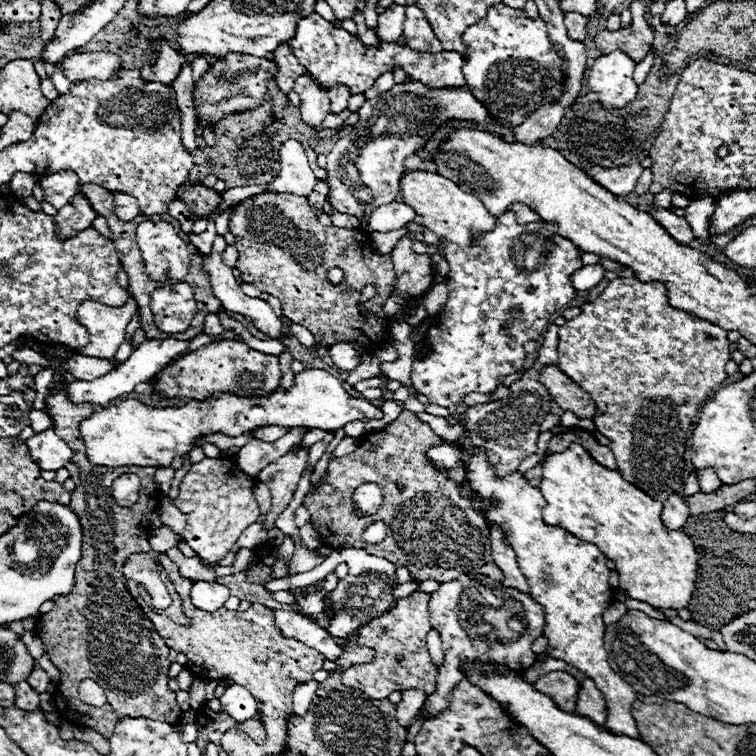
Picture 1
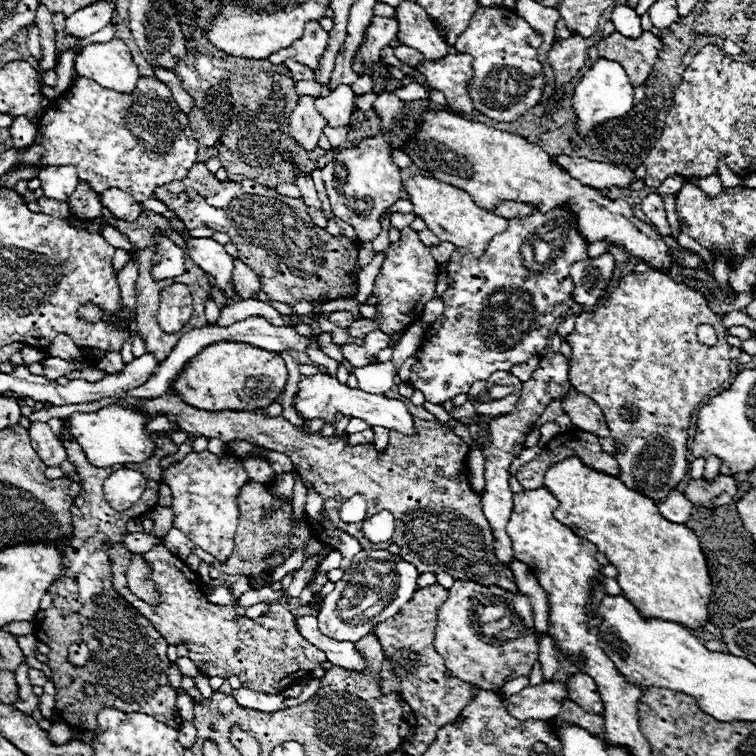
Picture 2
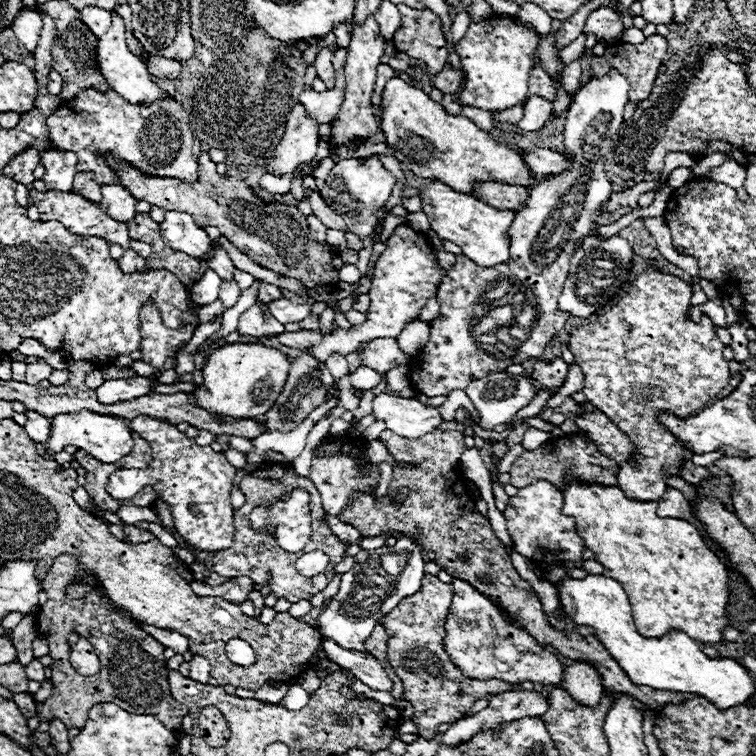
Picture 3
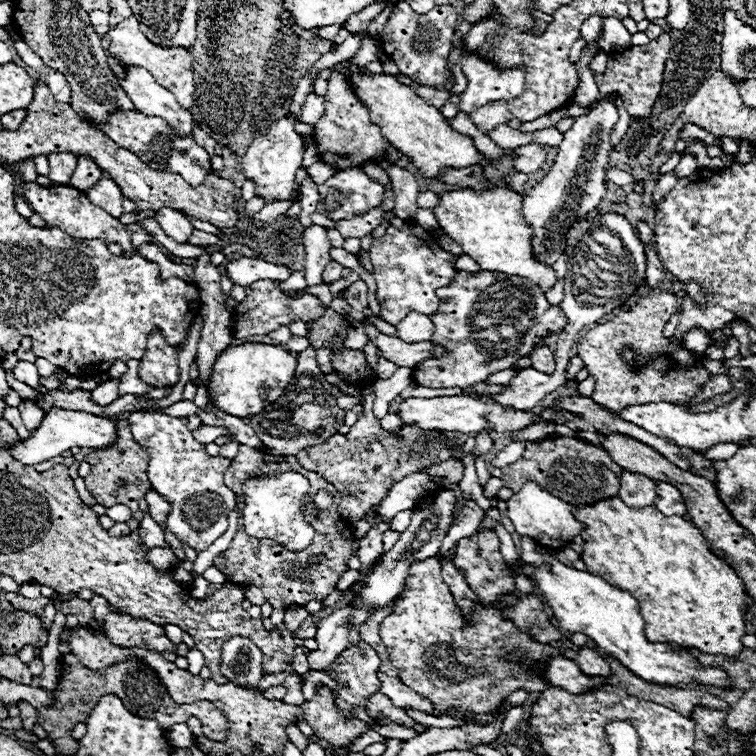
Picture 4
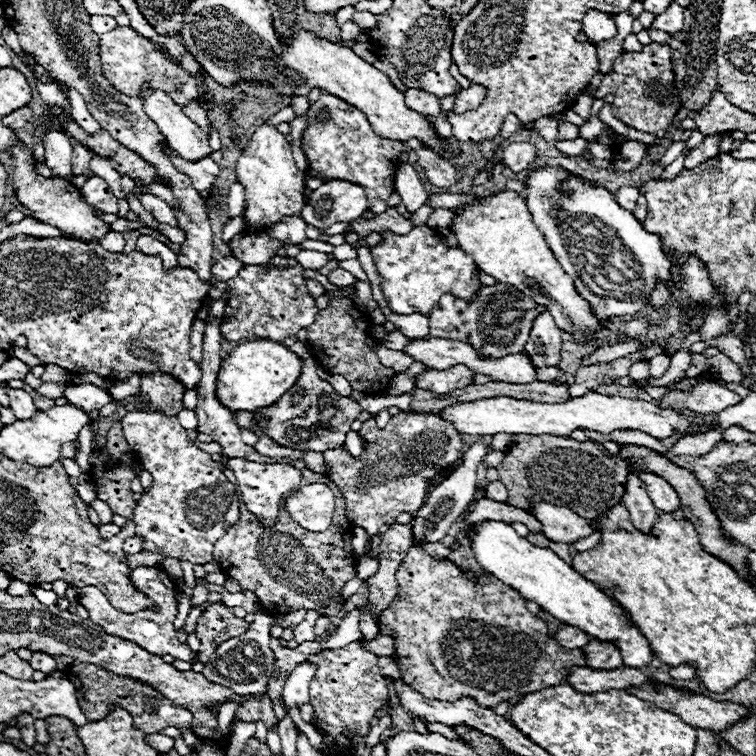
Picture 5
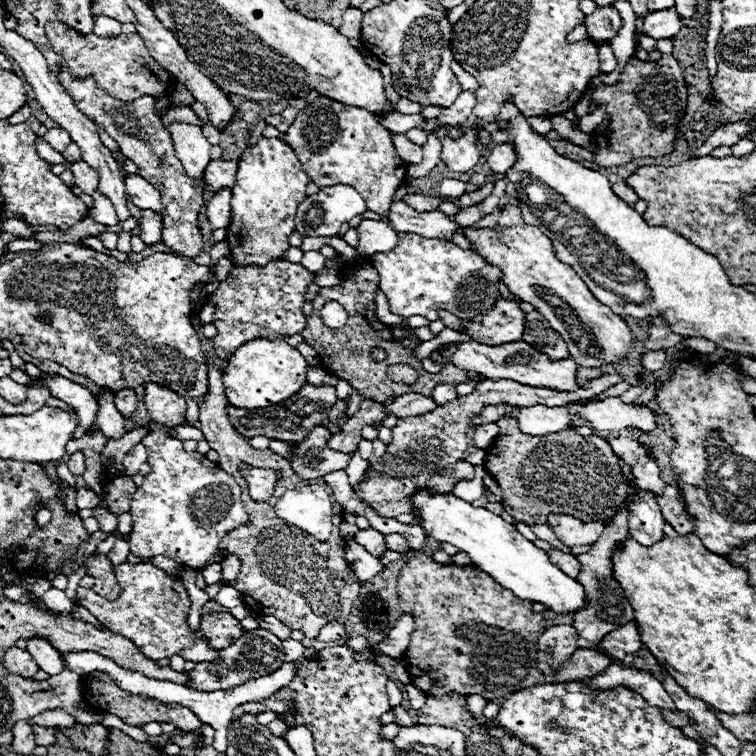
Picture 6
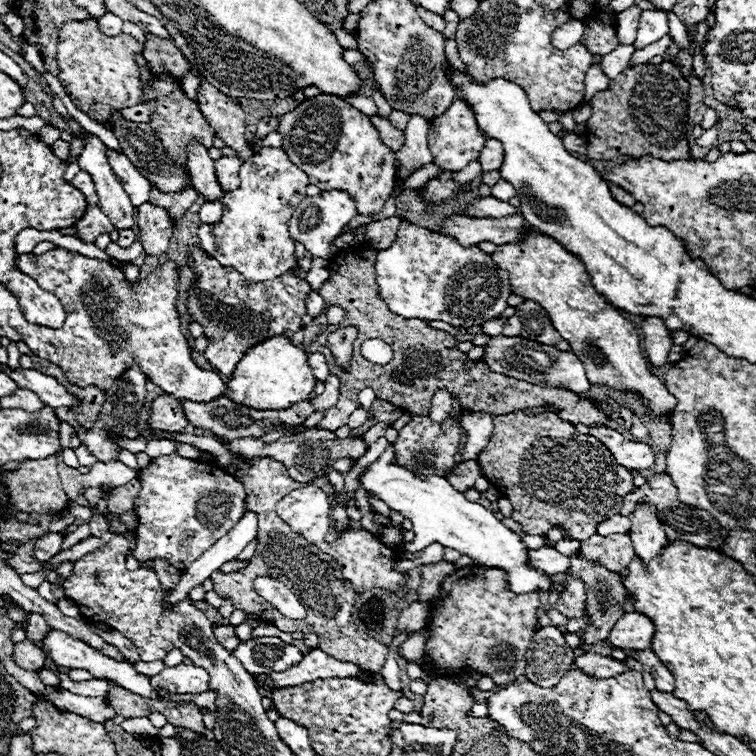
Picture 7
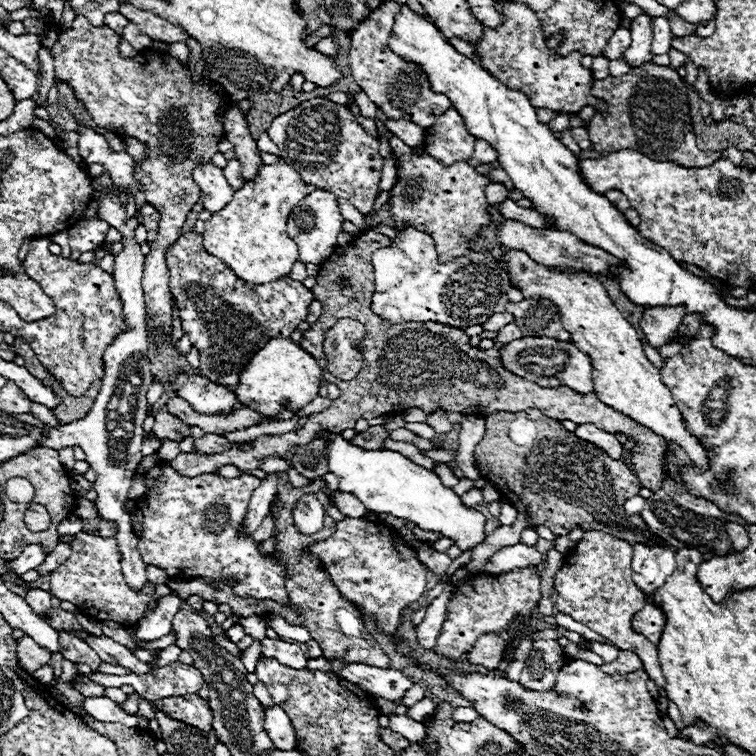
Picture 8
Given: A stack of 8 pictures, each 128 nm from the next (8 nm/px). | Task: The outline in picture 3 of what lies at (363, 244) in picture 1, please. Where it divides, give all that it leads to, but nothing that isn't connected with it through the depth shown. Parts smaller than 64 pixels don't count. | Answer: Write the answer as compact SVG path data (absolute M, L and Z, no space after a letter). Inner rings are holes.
M204 150L200 155L198 182L194 184L186 184L176 178L146 176L132 164L118 162L112 154L106 154L104 158L120 176L122 186L136 200L146 200L162 210L182 210L194 218L196 226L202 228L216 226L222 232L222 236L226 236L240 252L244 252L256 264L280 272L282 276L298 278L308 288L320 282L328 282L330 288L334 288L340 282L338 270L344 266L340 256L334 250L318 244L308 234L306 216L302 216L296 206L286 206L276 202L264 204L254 196L252 188L246 186L242 180L232 176L220 176L216 172L216 164L212 162L208 150Z

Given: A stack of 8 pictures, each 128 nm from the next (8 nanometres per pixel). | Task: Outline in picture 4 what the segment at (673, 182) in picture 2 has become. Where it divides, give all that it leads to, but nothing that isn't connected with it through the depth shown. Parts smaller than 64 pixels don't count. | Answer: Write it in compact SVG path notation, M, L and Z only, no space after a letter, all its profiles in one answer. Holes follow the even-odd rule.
M686 154L680 160L680 164L674 168L674 172L676 172L678 178L684 178L686 174L692 174L694 170L698 170L698 162L696 162L696 156L694 154Z

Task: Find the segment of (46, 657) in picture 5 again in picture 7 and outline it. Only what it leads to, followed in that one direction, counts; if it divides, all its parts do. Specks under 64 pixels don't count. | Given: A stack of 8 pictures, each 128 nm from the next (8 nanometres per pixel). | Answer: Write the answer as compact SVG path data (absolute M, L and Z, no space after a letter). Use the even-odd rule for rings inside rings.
M32 614L30 616L30 630L26 630L26 636L40 646L40 640L46 636L46 630L50 630L50 626L42 620L42 616L40 614ZM56 672L60 676L60 686L64 690L70 690L74 694L82 694L82 696L106 696L108 694L108 682L106 680L90 680L90 682L70 682L68 676Z

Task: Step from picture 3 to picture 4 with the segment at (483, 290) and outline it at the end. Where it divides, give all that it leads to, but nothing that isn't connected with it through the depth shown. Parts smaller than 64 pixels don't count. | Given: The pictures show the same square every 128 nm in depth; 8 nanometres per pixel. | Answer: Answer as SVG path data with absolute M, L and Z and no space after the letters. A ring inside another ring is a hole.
M608 100L594 102L590 106L590 114L574 118L572 128L564 134L564 140L558 148L554 166L546 178L524 196L524 218L534 226L534 254L550 266L564 252L566 230L570 224L596 210L606 192L604 168L608 166L608 154L612 150L610 132L616 122L618 110ZM486 270L478 274L458 272L454 282L436 294L440 306L430 316L436 326L432 342L450 346L450 354L440 360L426 360L412 370L414 384L426 388L468 388L484 382L490 374L506 370L524 358L546 332L554 334L566 326L564 312L558 306L550 306L528 278Z

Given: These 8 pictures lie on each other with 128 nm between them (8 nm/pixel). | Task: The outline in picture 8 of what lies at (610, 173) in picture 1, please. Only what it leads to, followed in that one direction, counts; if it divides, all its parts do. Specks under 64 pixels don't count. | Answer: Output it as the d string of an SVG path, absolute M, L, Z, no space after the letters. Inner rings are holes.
M476 140L476 144L474 144L474 154L468 158L468 164L476 168L476 166L480 166L480 164L496 162L496 158L498 158L498 154L496 154L496 150L494 150L488 142Z

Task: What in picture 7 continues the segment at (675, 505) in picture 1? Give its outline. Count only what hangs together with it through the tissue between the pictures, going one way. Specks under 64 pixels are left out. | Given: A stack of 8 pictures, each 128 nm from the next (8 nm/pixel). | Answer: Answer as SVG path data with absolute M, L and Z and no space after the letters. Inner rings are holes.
M604 426L590 428L588 434L598 438L604 446L608 446L614 460L620 462L622 466L630 468L630 470L650 468L654 464L654 454L652 454L650 446L644 444L644 442L630 440L630 438L622 436L620 432L612 430L612 428L604 428Z

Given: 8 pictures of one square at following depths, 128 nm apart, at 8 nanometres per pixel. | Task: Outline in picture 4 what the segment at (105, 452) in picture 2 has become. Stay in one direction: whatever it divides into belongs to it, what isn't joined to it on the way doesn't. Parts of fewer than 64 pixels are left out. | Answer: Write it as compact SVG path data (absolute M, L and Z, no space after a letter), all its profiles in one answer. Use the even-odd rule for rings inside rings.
M48 410L44 420L40 422L40 426L30 432L28 438L18 440L12 448L6 448L18 462L34 466L40 462L46 462L54 456L60 456L64 450L70 450L72 446L80 446L80 448L106 448L108 444L112 444L116 438L116 426L114 422L88 414L88 412L78 412L78 410Z

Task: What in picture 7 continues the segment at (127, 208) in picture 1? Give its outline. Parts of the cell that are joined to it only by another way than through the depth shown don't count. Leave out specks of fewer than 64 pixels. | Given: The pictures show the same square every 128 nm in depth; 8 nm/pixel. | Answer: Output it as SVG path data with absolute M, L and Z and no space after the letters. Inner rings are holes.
M88 206L88 210L84 212L84 216L80 218L80 222L76 224L76 232L78 238L82 242L96 242L96 238L100 234L108 234L112 232L114 226L110 224L110 220L106 218L106 214L102 214L102 210L98 206Z

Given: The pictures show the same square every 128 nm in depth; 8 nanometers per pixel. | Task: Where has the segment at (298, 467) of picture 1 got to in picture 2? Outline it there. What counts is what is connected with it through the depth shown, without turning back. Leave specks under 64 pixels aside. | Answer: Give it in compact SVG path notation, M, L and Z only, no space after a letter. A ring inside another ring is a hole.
M242 458L240 462L242 462L244 470L250 474L250 480L260 482L260 484L266 484L266 482L274 480L274 472L272 472L268 462L258 460L258 458Z

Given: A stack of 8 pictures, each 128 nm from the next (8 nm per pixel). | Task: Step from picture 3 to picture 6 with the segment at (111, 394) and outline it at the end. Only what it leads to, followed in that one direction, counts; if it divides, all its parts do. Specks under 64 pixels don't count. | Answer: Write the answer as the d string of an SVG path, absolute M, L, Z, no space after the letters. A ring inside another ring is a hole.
M44 376L44 378L30 378L32 382L38 382L40 386L46 386L50 390L52 398L58 398L62 402L74 408L78 415L78 426L72 434L72 439L84 436L84 428L88 428L95 420L98 410L98 400L86 390L84 386L66 380L62 376Z

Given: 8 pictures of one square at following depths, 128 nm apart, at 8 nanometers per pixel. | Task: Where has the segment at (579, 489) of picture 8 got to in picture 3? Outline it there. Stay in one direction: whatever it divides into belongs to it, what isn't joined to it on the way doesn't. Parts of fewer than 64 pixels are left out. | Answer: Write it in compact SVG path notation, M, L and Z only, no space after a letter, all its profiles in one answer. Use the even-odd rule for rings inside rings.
M570 434L564 438L550 438L536 450L524 450L518 460L512 464L510 470L510 484L516 488L524 488L534 480L546 480L554 484L558 490L564 490L572 480L578 480L582 484L600 484L600 486L616 486L616 474L618 464L604 456L598 446L584 434Z

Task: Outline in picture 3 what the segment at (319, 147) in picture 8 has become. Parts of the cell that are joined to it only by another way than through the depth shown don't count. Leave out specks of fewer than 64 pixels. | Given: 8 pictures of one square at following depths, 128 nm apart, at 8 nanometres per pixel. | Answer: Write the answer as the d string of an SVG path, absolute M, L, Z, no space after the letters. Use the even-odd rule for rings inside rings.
M368 16L362 26L352 28L352 40L348 46L348 56L344 62L344 76L346 76L346 88L344 88L344 102L340 106L340 112L330 122L332 134L330 134L330 148L342 148L342 146L360 146L368 138L372 138L378 132L378 122L374 116L372 106L372 94L374 94L374 80L376 80L376 68L380 64L380 58L384 54L384 38L380 36L380 28L374 20L374 16Z

